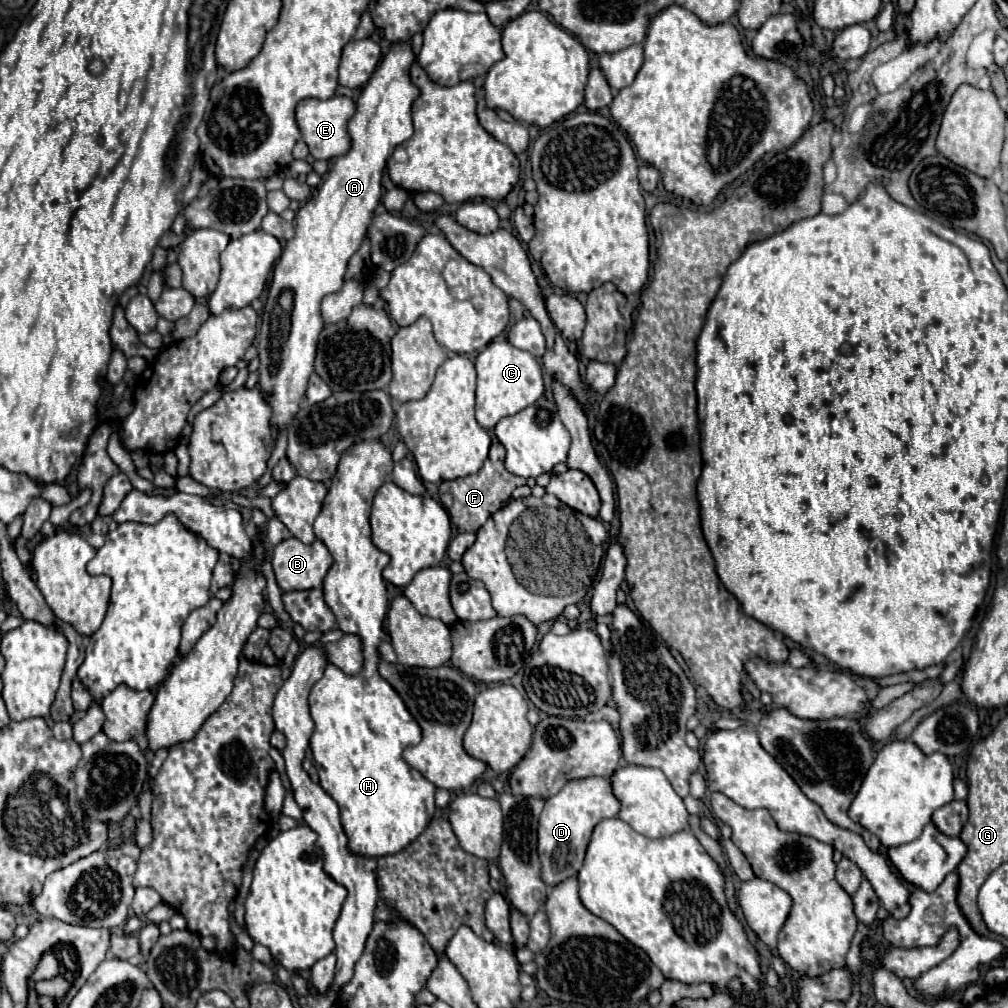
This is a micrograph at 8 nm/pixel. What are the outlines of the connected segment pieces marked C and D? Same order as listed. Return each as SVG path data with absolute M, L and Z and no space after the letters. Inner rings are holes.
M508 340L488 344L476 356L478 388L476 388L476 420L482 428L492 430L500 418L518 414L544 396L544 376L538 360L524 350L510 346Z
M598 776L568 782L556 796L548 798L538 826L538 856L542 860L542 880L554 886L570 876L576 876L582 866L594 826L602 818L618 816L618 810L620 802L618 798L614 798L610 780Z

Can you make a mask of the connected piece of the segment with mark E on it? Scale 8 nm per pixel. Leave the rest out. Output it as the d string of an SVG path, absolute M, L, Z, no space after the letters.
M332 96L328 100L316 100L316 98L306 98L298 102L296 106L296 122L302 132L304 142L310 148L310 154L318 160L330 160L334 156L342 156L350 148L348 140L348 122L356 112L356 104L348 96Z

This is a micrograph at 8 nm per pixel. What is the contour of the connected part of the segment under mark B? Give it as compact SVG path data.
M288 538L272 552L276 582L284 592L322 588L322 580L330 566L332 556L320 540L302 544L298 538Z

